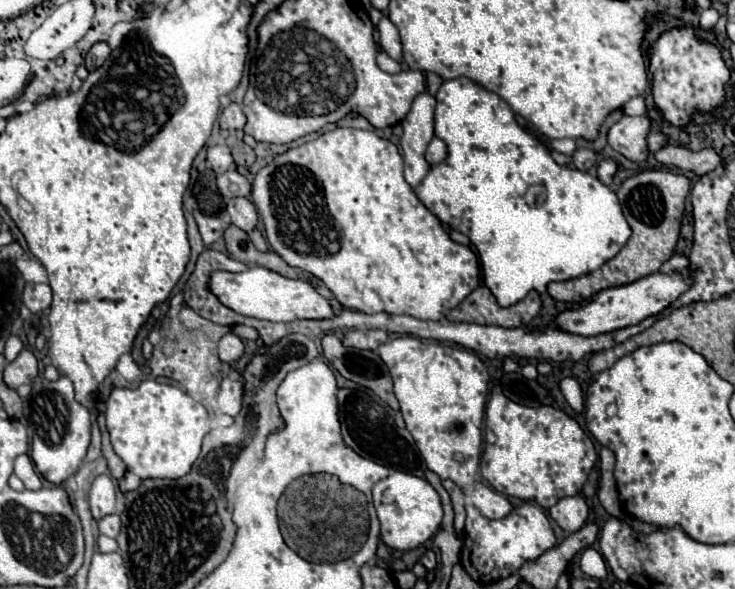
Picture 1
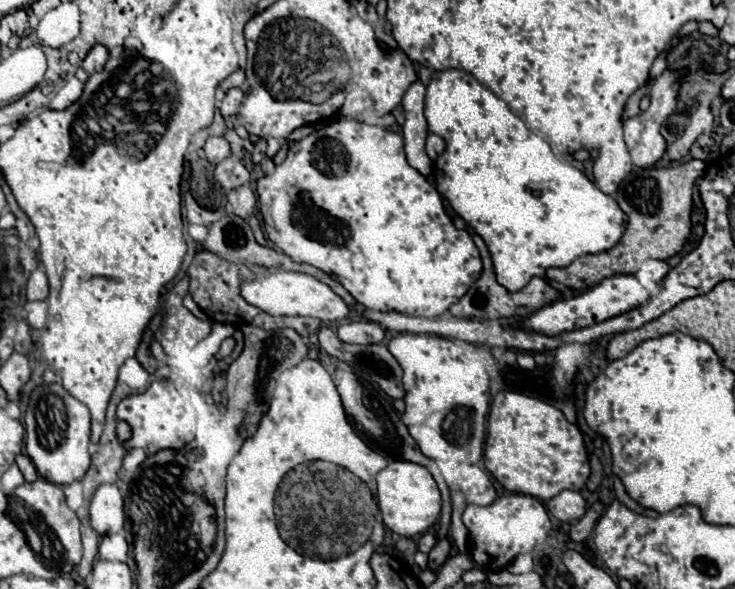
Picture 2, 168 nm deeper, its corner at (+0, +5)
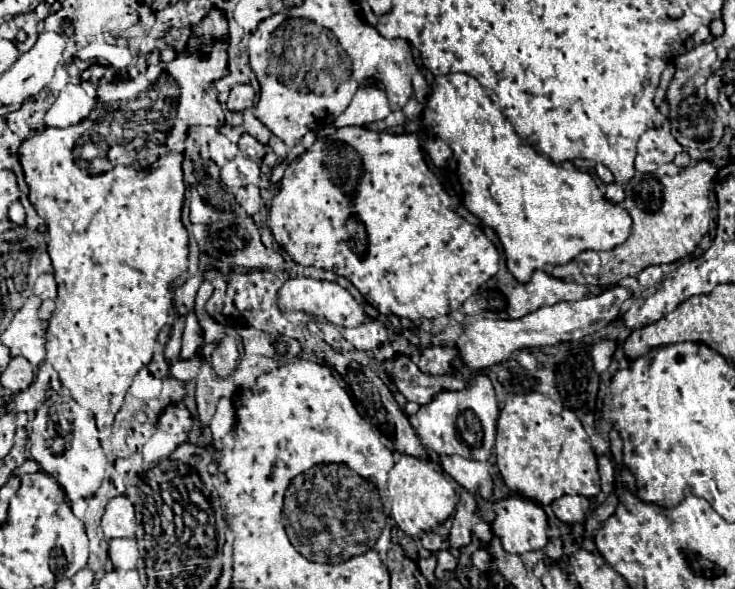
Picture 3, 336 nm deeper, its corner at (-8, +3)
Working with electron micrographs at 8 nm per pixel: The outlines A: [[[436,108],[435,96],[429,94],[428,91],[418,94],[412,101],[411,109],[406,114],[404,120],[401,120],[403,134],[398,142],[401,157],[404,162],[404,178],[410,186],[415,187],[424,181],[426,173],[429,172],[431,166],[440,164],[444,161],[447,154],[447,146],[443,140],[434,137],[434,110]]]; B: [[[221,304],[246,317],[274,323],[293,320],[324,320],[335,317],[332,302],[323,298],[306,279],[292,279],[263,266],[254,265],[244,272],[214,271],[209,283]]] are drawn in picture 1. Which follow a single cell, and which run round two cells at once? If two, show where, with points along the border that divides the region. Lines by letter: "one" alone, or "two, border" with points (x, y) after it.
A: two, border (435, 137), (427, 145), (424, 152), (425, 159), (431, 165)
B: one

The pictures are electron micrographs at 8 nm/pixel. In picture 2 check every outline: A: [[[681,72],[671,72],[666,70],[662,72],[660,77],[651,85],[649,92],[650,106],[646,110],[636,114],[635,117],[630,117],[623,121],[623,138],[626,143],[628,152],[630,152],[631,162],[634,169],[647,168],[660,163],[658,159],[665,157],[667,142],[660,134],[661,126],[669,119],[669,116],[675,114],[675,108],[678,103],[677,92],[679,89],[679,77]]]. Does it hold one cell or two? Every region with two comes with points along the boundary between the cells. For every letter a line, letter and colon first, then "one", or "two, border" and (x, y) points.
A: one

